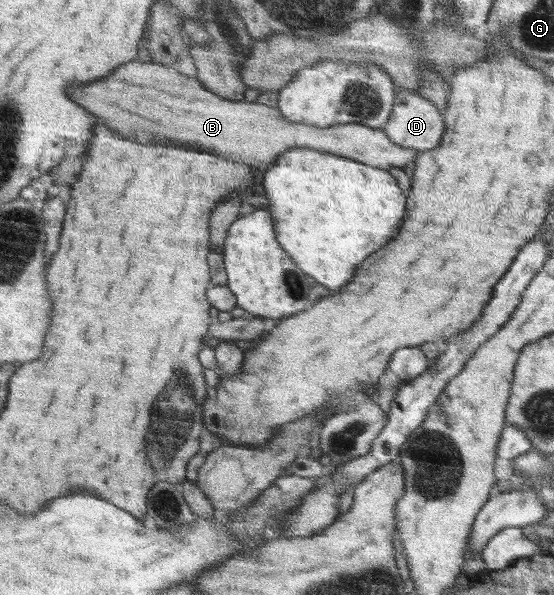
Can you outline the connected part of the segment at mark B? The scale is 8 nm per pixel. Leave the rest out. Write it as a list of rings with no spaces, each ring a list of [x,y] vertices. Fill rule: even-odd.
[[[127,63],[113,72],[113,76],[82,87],[71,87],[68,94],[99,118],[111,120],[111,128],[131,140],[173,140],[191,148],[217,152],[233,162],[263,166],[262,172],[279,158],[277,154],[292,148],[323,150],[387,171],[393,166],[403,169],[415,162],[418,154],[415,149],[394,143],[382,129],[357,123],[319,128],[287,120],[279,109],[265,104],[229,101],[209,90],[199,78],[190,78],[179,72],[176,65]]]

